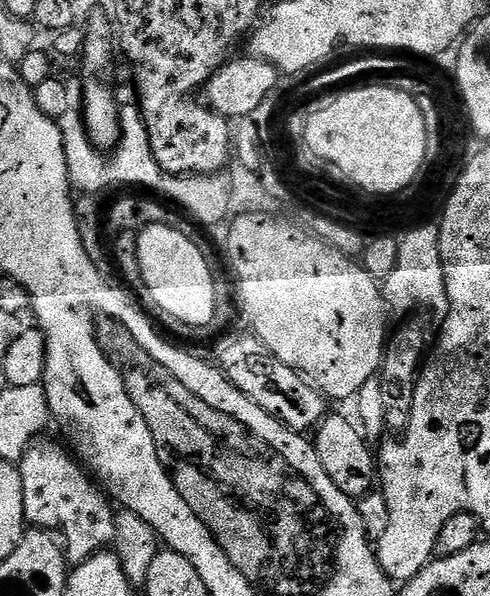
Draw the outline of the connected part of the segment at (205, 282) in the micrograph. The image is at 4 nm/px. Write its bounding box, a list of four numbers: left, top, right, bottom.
[136,224,216,328]

